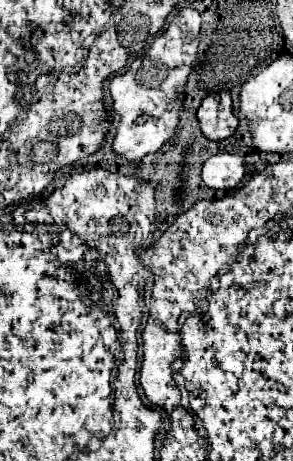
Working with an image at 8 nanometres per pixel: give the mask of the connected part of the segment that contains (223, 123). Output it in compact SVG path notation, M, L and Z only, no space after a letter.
M228 92L208 96L196 112L200 130L208 140L226 140L234 134L238 118L232 114L232 100Z

